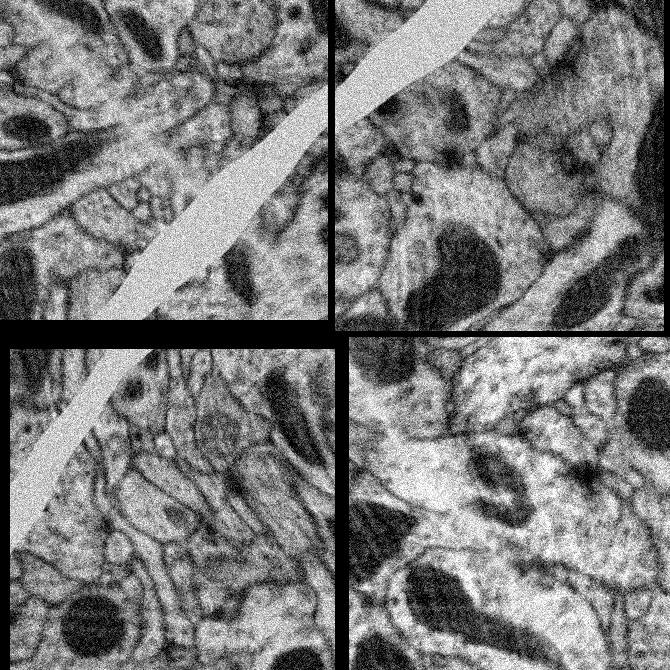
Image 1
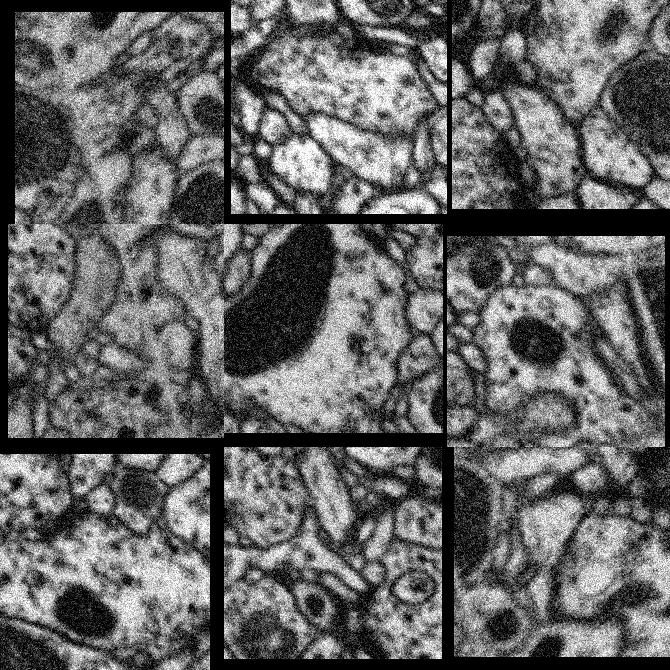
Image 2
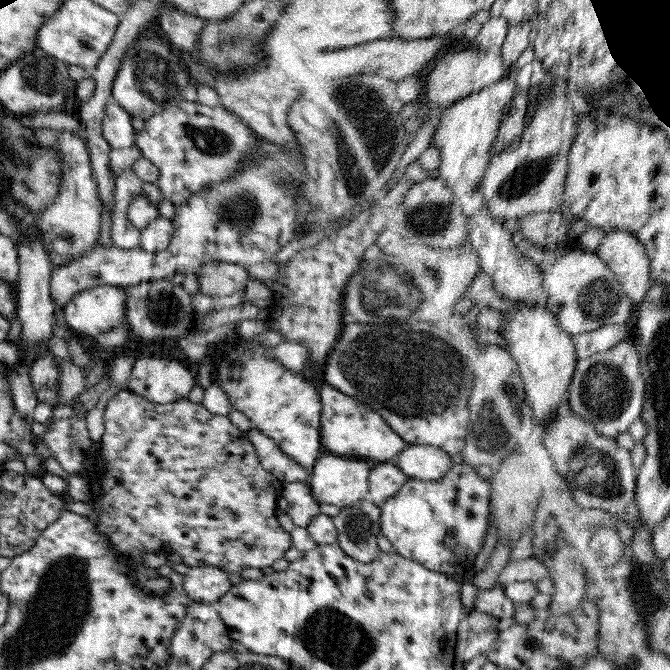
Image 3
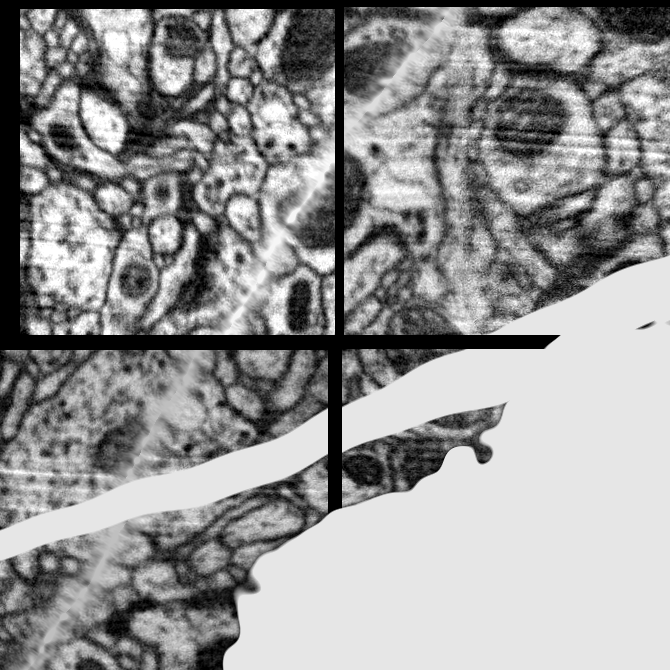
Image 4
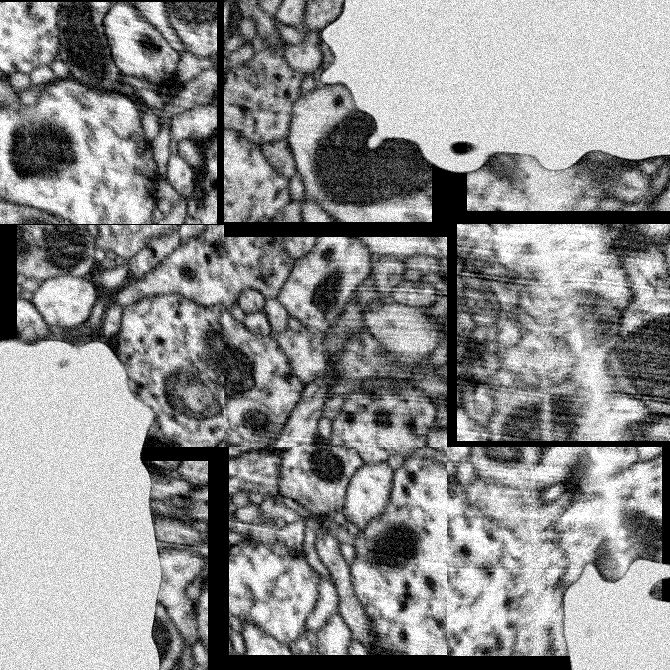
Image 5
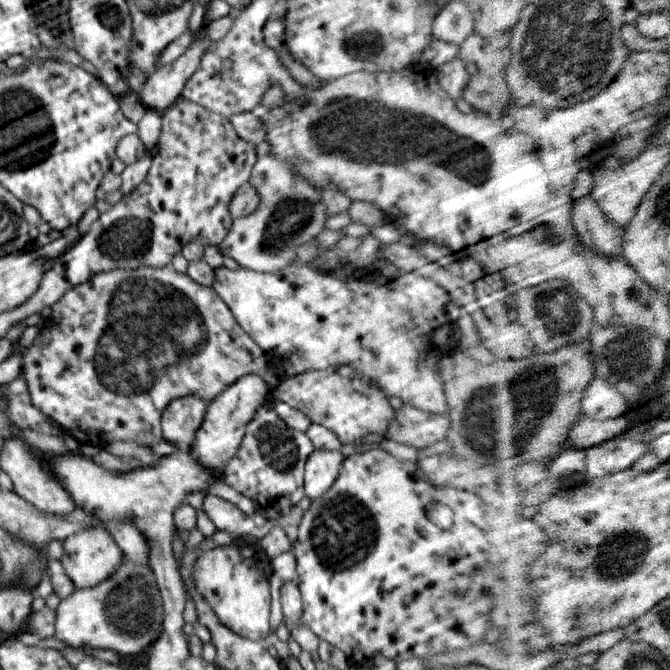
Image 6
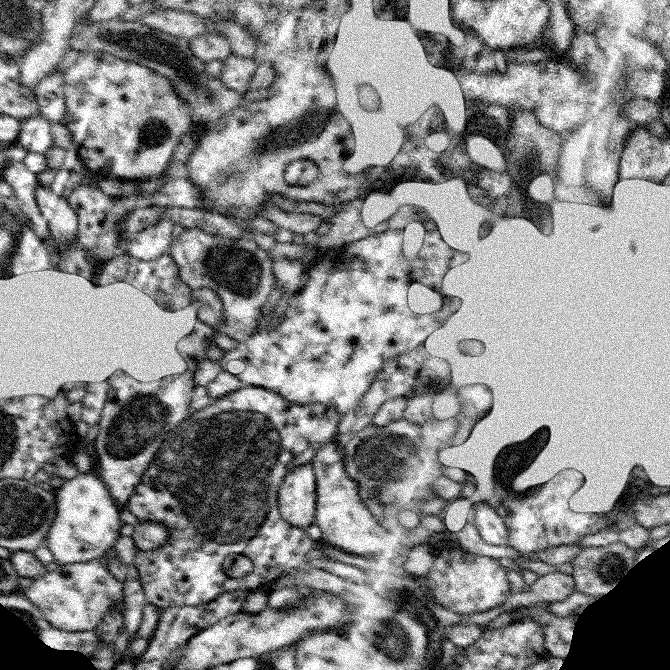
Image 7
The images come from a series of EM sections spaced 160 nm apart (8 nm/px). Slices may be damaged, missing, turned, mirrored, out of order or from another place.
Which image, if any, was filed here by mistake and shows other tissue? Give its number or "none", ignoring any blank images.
1

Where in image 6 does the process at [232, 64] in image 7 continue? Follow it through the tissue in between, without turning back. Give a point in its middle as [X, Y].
[452, 77]

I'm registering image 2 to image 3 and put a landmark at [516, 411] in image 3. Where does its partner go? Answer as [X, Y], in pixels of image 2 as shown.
[116, 203]

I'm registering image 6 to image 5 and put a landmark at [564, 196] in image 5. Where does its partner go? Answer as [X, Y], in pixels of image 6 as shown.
[519, 195]

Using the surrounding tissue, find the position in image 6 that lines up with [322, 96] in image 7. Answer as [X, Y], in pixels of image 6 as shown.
[484, 146]

